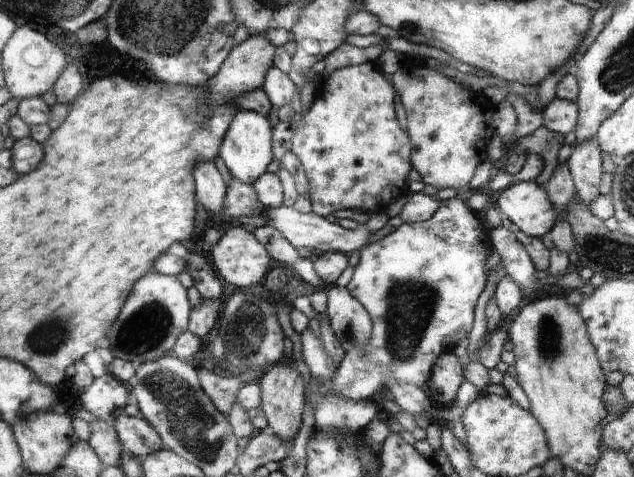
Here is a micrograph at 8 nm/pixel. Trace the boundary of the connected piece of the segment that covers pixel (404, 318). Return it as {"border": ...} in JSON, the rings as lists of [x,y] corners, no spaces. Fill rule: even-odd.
{"border":[[[456,197],[442,200],[436,213],[433,213],[430,219],[414,223],[403,222],[392,234],[366,246],[361,253],[358,265],[354,267],[353,277],[346,289],[352,297],[355,297],[367,309],[368,315],[370,315],[373,323],[372,338],[369,339],[366,348],[354,348],[349,352],[345,352],[340,367],[335,369],[332,375],[322,385],[317,384],[314,380],[310,381],[310,401],[308,407],[314,410],[319,405],[319,398],[321,397],[320,394],[317,394],[317,391],[322,391],[324,394],[336,396],[346,401],[357,402],[368,399],[372,401],[377,400],[380,390],[387,387],[387,383],[392,380],[396,380],[398,383],[406,382],[414,384],[422,388],[422,385],[428,381],[428,377],[431,377],[432,371],[434,371],[436,359],[439,359],[444,354],[454,352],[456,345],[458,345],[464,337],[468,337],[468,333],[471,333],[470,329],[474,329],[472,327],[472,321],[475,321],[474,307],[477,306],[476,299],[479,299],[480,294],[482,294],[487,287],[488,271],[486,271],[486,259],[488,259],[490,251],[492,251],[492,244],[488,231],[484,229],[483,225],[480,225],[480,221],[476,219],[476,215],[460,201],[460,198]]]}

